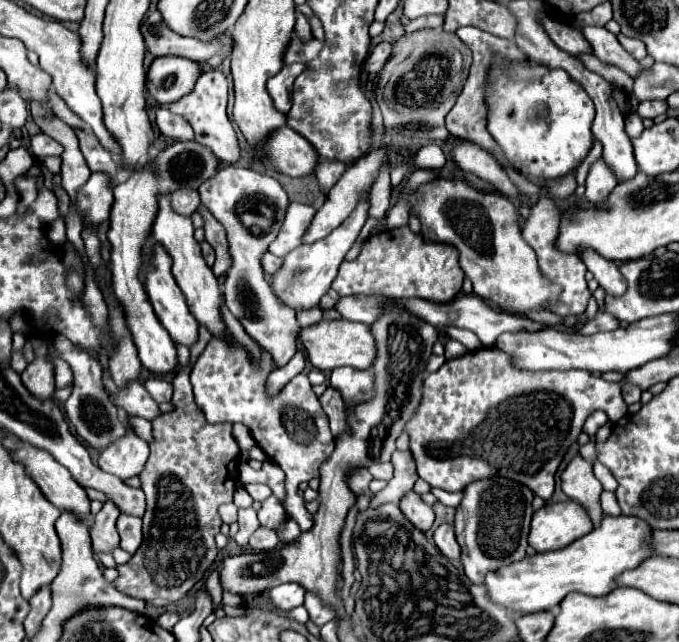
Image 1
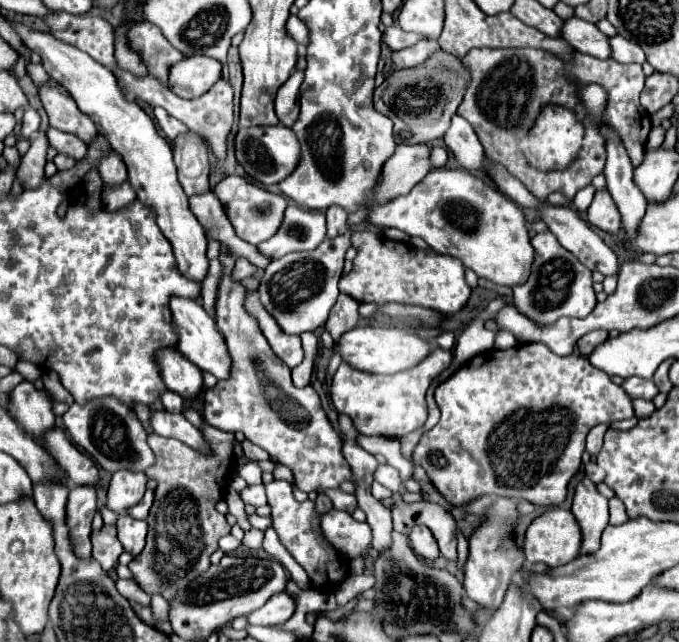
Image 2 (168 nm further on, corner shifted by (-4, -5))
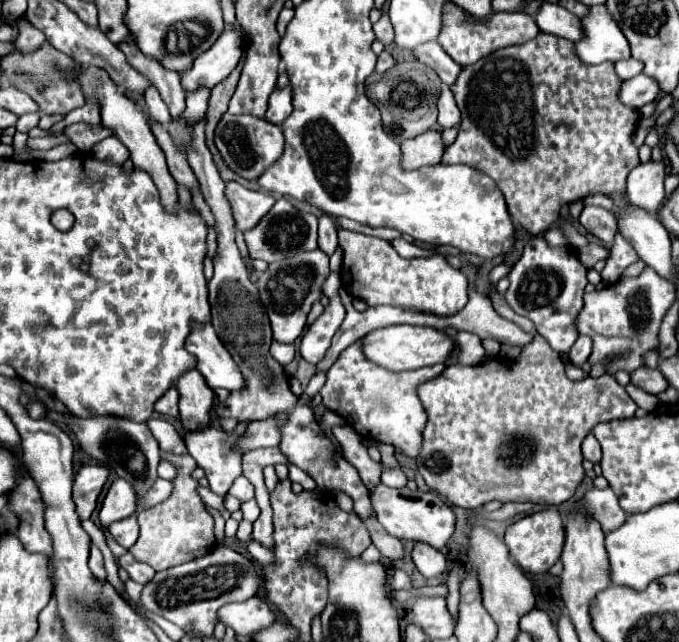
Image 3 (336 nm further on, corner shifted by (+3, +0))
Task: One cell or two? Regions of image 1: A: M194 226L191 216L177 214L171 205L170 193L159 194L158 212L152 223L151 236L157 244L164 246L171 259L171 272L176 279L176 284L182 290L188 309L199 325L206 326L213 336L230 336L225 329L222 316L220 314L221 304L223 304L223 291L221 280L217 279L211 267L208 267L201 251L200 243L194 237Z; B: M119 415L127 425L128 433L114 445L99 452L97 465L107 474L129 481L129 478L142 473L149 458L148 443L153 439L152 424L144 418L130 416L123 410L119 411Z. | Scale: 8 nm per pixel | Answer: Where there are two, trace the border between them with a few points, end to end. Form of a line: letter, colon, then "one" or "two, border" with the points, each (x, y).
A: one
B: two, border (129, 415), (126, 418), (130, 428), (147, 443)

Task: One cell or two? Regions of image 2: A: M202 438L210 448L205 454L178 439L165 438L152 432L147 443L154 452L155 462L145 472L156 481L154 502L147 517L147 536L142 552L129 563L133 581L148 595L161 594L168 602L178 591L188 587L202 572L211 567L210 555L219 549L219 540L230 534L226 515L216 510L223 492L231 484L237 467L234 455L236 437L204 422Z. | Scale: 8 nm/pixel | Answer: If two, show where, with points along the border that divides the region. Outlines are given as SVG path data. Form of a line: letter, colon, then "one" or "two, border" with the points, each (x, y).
A: one

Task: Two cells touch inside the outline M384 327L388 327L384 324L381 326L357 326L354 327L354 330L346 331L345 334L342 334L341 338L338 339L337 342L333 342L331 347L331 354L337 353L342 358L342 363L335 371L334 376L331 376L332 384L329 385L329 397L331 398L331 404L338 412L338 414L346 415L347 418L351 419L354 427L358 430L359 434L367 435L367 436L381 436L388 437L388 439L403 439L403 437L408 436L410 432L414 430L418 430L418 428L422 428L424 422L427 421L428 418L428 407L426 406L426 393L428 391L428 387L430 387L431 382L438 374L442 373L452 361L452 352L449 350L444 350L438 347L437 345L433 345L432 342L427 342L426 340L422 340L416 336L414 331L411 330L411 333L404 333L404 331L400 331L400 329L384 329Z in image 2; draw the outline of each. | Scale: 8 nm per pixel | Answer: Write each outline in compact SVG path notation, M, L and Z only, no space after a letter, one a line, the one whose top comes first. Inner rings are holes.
M357 326L354 330L346 331L337 342L333 342L331 354L340 355L342 362L348 363L354 370L372 374L393 374L415 367L430 353L433 343L420 339L414 331L404 333L400 329L384 327L388 326Z
M432 345L428 356L415 367L393 374L372 374L354 370L342 362L331 376L329 385L331 404L338 414L351 419L359 434L367 436L403 439L410 432L422 428L428 418L426 393L431 382L442 373L452 361L452 352Z

